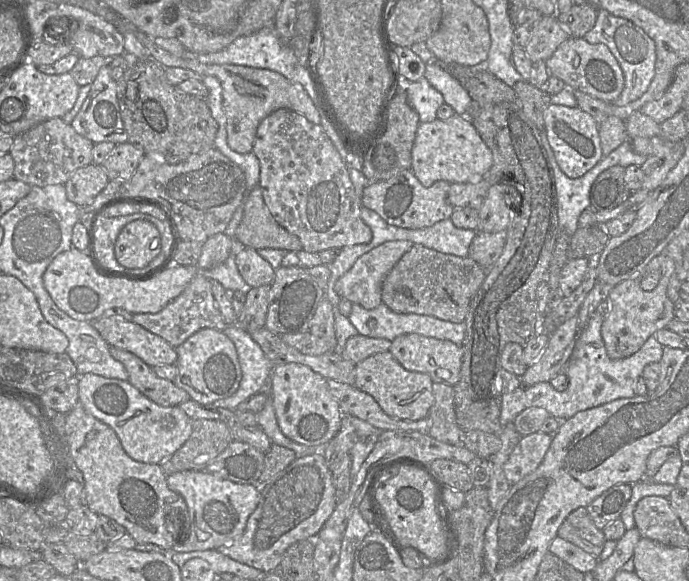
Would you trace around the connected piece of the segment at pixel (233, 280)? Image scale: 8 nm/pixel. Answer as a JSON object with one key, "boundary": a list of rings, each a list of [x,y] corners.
{"boundary":[[[233,237],[231,253],[228,258],[212,269],[198,269],[198,272],[208,279],[222,284],[225,289],[239,290],[246,294],[252,287],[242,278],[235,263],[235,254],[243,247],[244,245]]]}

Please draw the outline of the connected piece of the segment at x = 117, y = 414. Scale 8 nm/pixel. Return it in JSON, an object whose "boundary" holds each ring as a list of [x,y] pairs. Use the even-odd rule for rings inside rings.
{"boundary":[[[87,373],[79,376],[79,404],[110,426],[125,452],[135,461],[159,464],[169,459],[190,437],[193,419],[180,406],[160,406],[129,381]]]}

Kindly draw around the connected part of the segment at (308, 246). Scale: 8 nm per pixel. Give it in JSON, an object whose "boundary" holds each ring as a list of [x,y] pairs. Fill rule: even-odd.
{"boundary":[[[277,109],[259,123],[252,152],[260,163],[259,185],[266,206],[279,225],[300,239],[302,250],[317,253],[371,241],[372,231],[362,220],[361,197],[355,191],[349,169],[320,124],[315,125],[291,109]]]}

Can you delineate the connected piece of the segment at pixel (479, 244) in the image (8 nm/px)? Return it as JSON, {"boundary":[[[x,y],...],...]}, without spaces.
{"boundary":[[[477,231],[469,248],[468,257],[488,270],[502,254],[505,243],[506,231],[496,233]]]}

